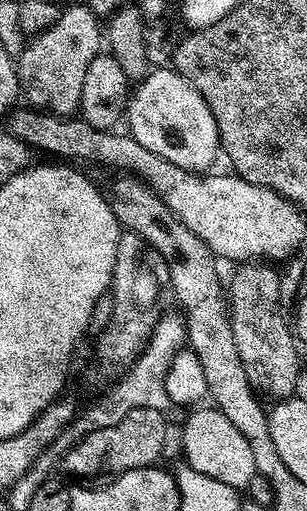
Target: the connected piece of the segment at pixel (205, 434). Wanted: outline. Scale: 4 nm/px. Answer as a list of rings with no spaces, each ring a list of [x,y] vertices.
[[[202,407],[195,408],[196,411],[192,412],[184,423],[182,447],[185,464],[202,475],[228,483],[234,488],[247,488],[257,472],[252,447],[244,439],[243,433],[236,430],[222,412],[213,407],[200,408]]]

